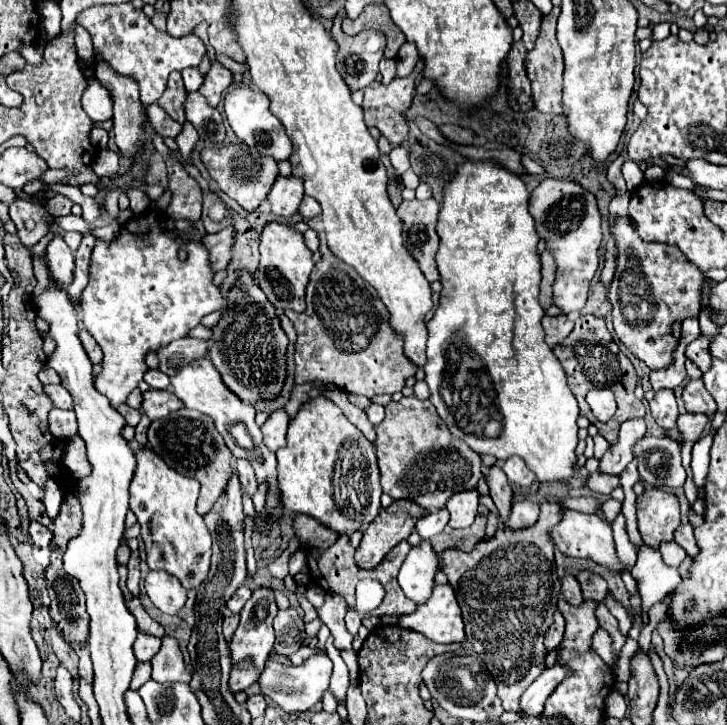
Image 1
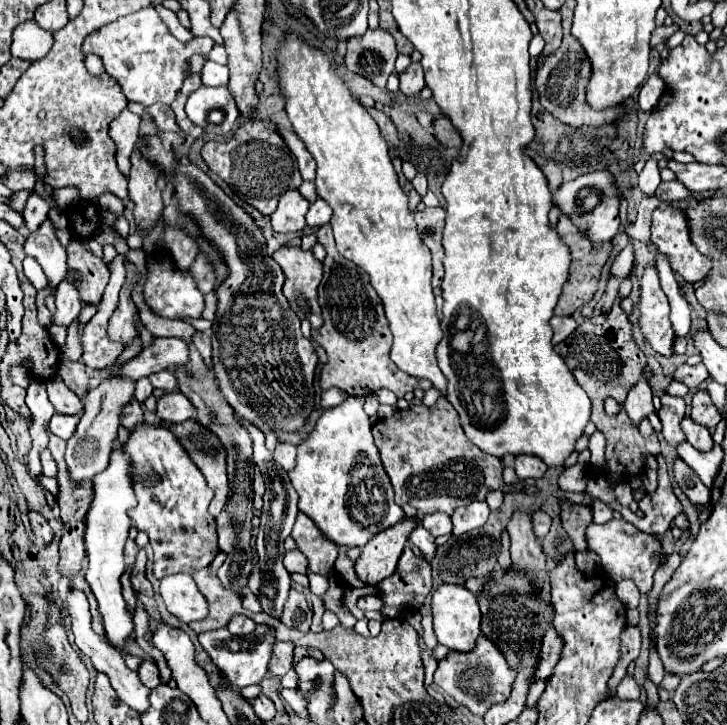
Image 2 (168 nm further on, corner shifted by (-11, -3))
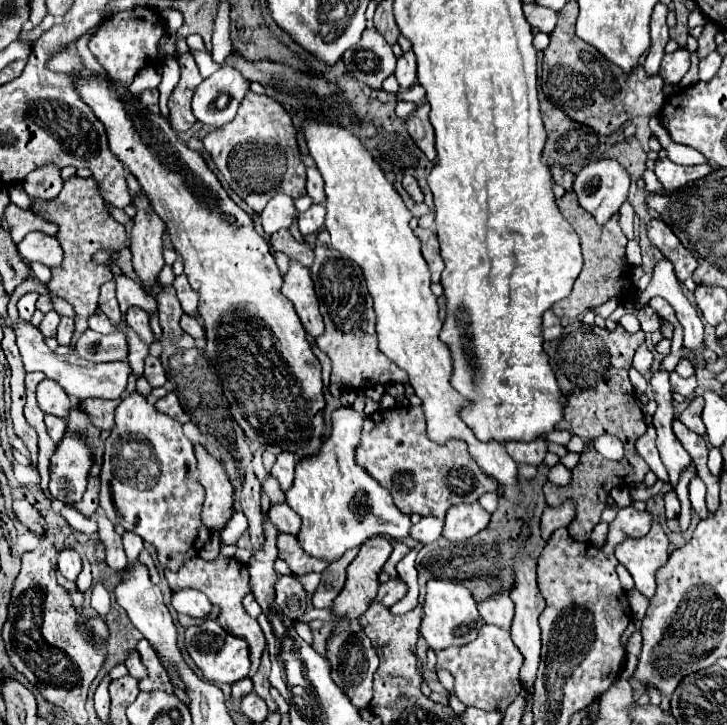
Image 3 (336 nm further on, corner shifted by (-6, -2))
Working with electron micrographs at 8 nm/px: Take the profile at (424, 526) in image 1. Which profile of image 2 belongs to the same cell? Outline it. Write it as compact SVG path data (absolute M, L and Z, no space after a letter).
M426 514L422 518L422 526L434 536L446 536L452 532L452 518L448 514Z

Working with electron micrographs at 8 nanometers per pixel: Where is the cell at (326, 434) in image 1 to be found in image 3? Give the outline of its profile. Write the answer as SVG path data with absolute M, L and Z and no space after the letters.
M353 407L333 411L333 431L323 441L321 453L303 459L295 469L295 483L285 493L287 505L301 517L297 539L307 555L323 561L339 559L347 549L359 547L375 535L387 535L395 539L409 537L411 519L403 515L389 491L381 487L367 471L355 463L355 447L363 427L365 413Z

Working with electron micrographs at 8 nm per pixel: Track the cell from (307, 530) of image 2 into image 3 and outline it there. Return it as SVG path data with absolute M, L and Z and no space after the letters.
M275 503L271 505L269 511L269 521L279 529L279 531L299 531L299 517L287 507L287 503Z

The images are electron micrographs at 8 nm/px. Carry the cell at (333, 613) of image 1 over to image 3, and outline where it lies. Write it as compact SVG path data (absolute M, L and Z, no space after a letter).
M389 579L387 583L381 583L375 599L383 601L387 607L391 607L397 601L401 601L405 595L407 595L407 585L401 579Z

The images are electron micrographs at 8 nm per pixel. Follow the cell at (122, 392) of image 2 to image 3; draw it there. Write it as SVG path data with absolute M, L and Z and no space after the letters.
M67 435L51 457L51 495L65 505L81 501L87 487L87 473L91 469L91 463L91 447L87 447L81 437Z

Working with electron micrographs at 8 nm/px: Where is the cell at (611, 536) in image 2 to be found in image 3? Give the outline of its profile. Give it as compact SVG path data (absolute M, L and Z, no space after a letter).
M659 521L653 523L651 531L641 539L625 539L615 547L615 557L621 565L627 567L631 577L635 579L635 587L645 595L653 597L657 583L655 573L661 565L667 563L669 539Z

